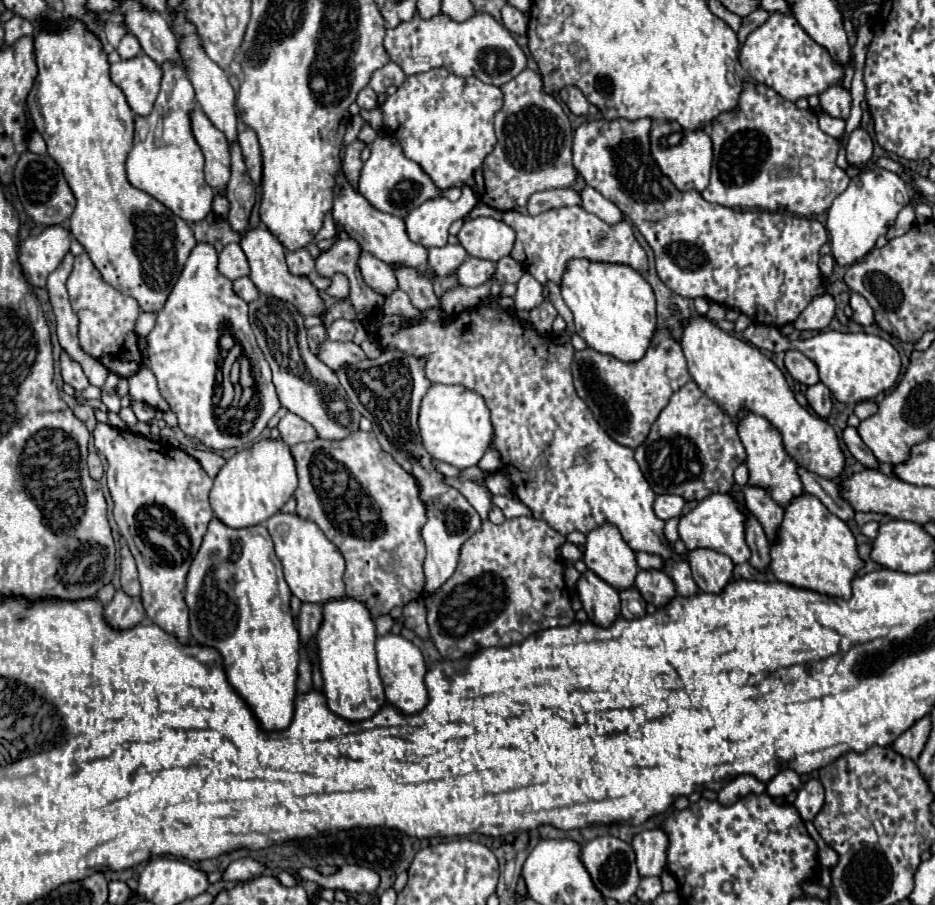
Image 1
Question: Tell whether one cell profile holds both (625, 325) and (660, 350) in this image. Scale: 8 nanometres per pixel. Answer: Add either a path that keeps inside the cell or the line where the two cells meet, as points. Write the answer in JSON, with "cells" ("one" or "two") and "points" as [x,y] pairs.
{"cells":"two","points":[[587,347],[593,348],[596,352],[613,356],[622,362],[638,362],[638,360],[642,360],[646,355],[657,329]]}

